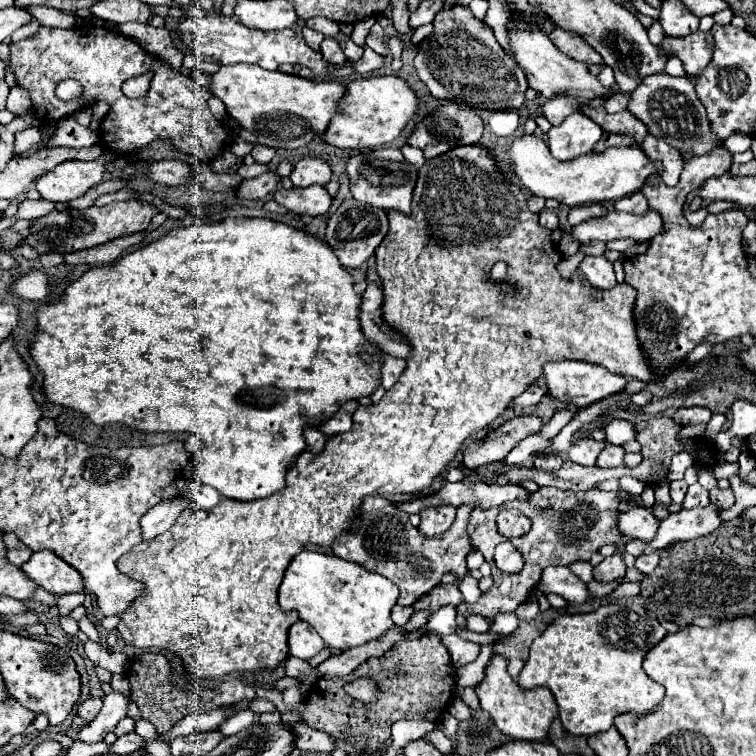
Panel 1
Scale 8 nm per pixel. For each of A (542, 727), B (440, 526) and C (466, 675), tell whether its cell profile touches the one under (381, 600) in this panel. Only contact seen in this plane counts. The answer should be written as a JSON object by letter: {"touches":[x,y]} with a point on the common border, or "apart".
{"A":"apart","B":"apart","C":"apart"}

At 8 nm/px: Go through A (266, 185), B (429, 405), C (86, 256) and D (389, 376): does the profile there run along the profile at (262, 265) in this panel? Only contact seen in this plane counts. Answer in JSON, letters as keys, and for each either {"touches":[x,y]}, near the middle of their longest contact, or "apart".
{"A":"apart","B":{"touches":[272,493]},"C":{"touches":[107,263]},"D":{"touches":[380,372]}}

